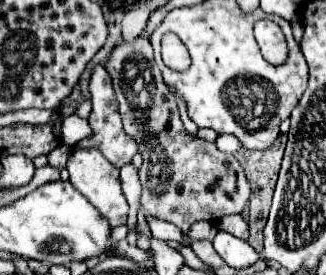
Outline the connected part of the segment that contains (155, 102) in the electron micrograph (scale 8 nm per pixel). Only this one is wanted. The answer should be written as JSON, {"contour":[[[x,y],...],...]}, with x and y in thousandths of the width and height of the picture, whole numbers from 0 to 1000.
{"contour":[[[371,142],[340,185],[322,251],[347,295],[377,462],[390,491],[426,520],[439,564],[426,644],[439,673],[433,753],[445,775],[537,811],[567,855],[567,891],[580,891],[574,840],[592,804],[666,804],[684,782],[739,775],[764,731],[770,687],[733,585],[709,556],[672,549],[660,520],[635,520],[567,476],[543,367],[500,302],[494,258],[469,222],[457,142]]]}

